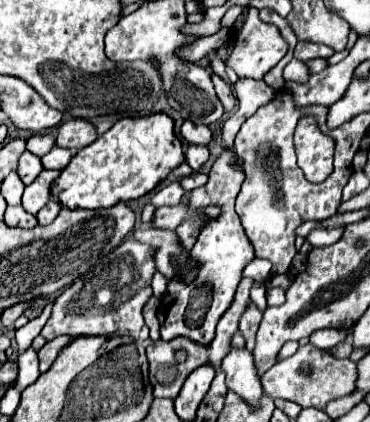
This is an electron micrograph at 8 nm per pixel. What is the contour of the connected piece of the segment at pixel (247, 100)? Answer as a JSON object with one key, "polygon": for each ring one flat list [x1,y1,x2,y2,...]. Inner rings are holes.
{"polygon":[[239,77,235,81,235,95,239,101,237,111,223,123,223,145,233,147,233,139,241,125,261,107,267,105,275,97,275,89,271,89,265,81]]}

